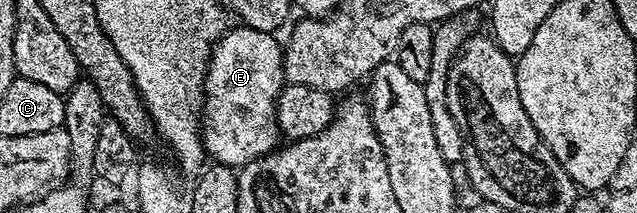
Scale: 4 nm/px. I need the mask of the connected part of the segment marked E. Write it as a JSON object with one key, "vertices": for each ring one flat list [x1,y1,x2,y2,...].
{"vertices":[[247,27,229,28,228,32,212,47,208,69,204,73,202,90,202,116,199,118,199,139,204,144,205,154,215,164,239,167,266,155,277,148,281,140,276,128,276,97,284,88,284,55,281,42,266,31]]}

